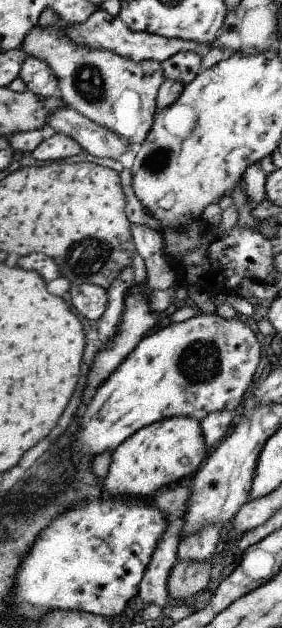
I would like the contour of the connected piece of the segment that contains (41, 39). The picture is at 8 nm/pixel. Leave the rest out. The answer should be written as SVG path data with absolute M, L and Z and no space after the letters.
M59 22L47 28L33 26L20 45L21 50L31 57L43 60L51 68L55 80L57 80L58 97L63 100L65 107L75 110L83 118L91 120L97 126L103 126L105 130L117 134L121 140L125 140L129 146L139 144L145 140L157 111L155 98L159 86L164 82L163 70L159 61L147 60L147 62L131 62L129 58L121 58L109 50L87 50L86 46L79 46L71 42L65 34L59 34L61 27Z

